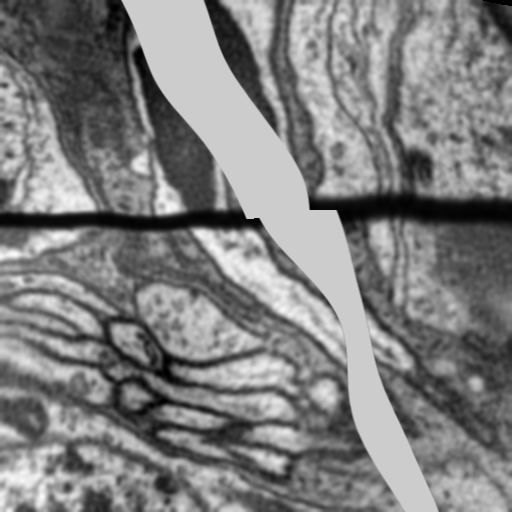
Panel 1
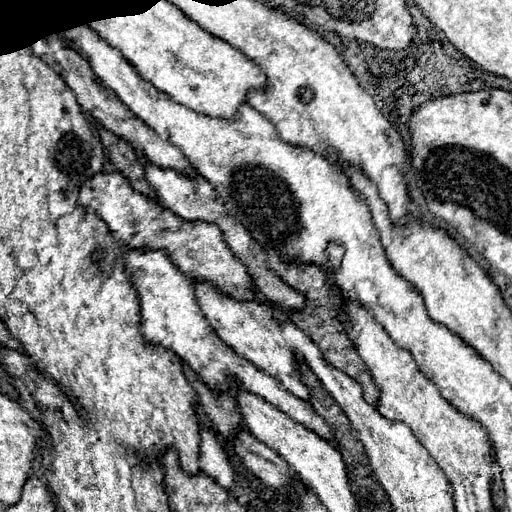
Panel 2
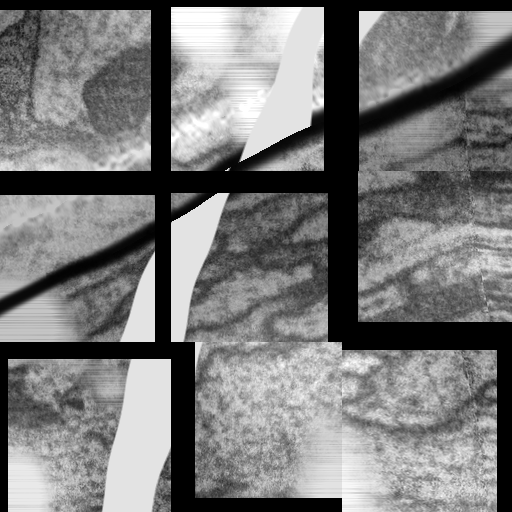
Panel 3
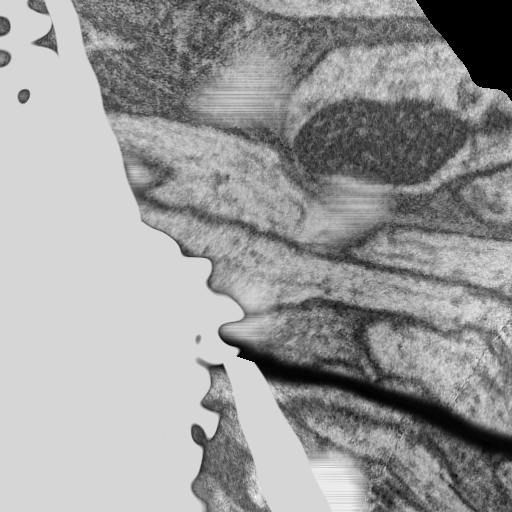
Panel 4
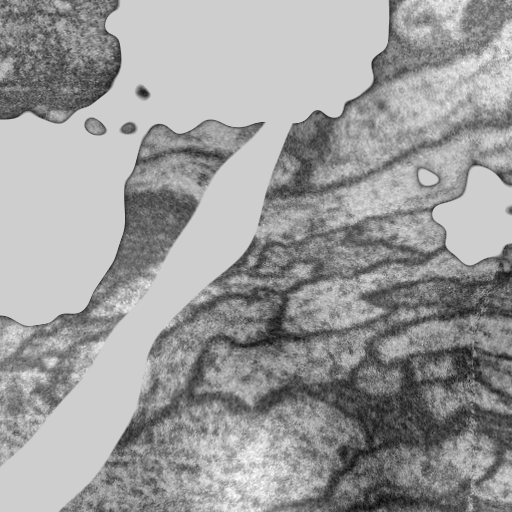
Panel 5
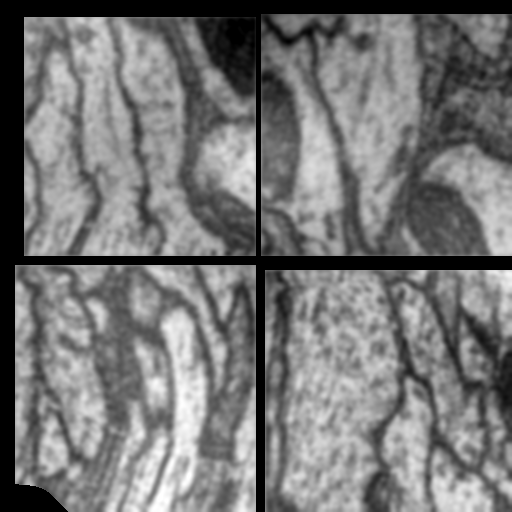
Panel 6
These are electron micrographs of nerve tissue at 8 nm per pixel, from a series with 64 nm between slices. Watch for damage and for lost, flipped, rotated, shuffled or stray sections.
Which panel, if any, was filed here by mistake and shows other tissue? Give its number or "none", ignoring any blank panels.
1

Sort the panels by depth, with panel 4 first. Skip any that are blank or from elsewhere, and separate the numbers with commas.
4, 5, 6, 2, 3

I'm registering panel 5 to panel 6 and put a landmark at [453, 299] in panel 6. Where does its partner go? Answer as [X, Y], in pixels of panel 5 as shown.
[47, 340]

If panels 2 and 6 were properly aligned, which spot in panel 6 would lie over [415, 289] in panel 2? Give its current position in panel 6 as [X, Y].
[121, 45]

